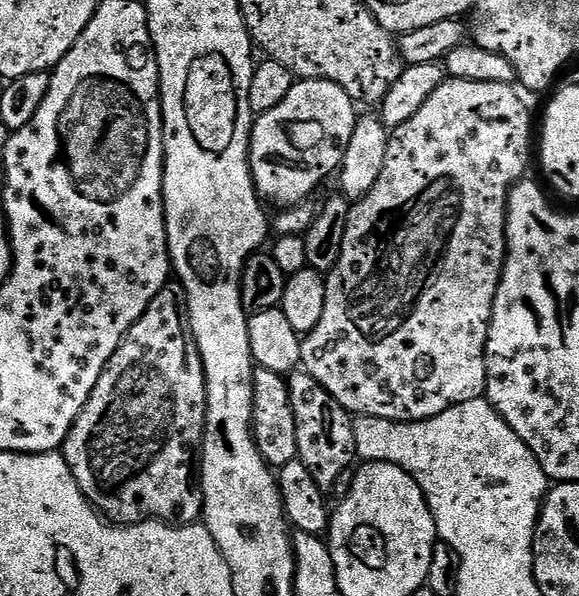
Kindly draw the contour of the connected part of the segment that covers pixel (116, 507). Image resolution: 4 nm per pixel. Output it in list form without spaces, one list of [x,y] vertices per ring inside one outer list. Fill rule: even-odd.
[[[169,282],[152,299],[150,306],[146,306],[142,318],[138,318],[138,322],[134,322],[134,326],[130,326],[130,330],[124,336],[124,341],[118,346],[118,350],[102,370],[102,374],[82,410],[82,414],[78,414],[70,434],[64,439],[63,458],[70,466],[82,494],[101,516],[107,518],[113,524],[141,524],[143,520],[153,518],[163,518],[168,522],[177,520],[182,524],[195,524],[201,519],[204,497],[200,495],[198,465],[200,462],[200,448],[204,445],[204,419],[208,409],[207,381],[206,377],[204,377],[204,363],[200,357],[196,339],[192,336],[192,327],[188,324],[184,288],[178,282]]]

